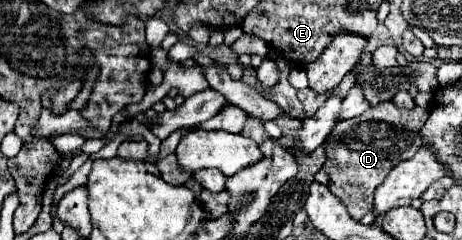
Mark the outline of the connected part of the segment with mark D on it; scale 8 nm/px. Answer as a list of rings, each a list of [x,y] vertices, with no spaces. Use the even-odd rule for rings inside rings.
[[[382,103],[370,107],[358,117],[338,121],[326,139],[326,163],[322,169],[330,177],[328,189],[346,205],[354,219],[362,219],[374,207],[374,189],[384,181],[390,169],[402,161],[410,159],[414,151],[422,145],[420,129],[428,119],[428,111],[414,107],[410,111],[400,111],[392,103]]]

